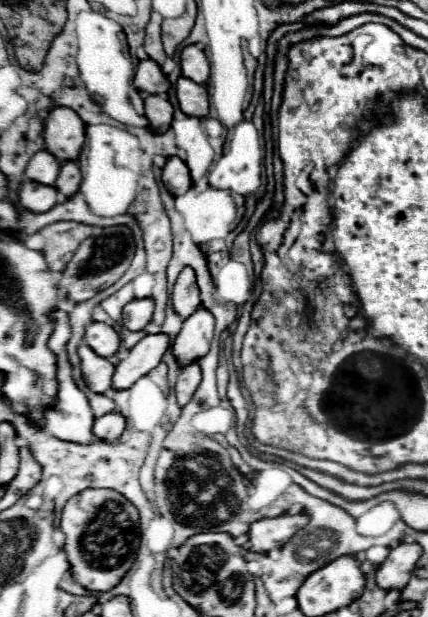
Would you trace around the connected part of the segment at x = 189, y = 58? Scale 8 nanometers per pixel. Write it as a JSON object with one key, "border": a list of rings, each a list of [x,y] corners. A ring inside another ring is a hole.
{"border":[[[187,45],[181,51],[181,75],[195,81],[205,83],[209,79],[209,61],[197,45]]]}

